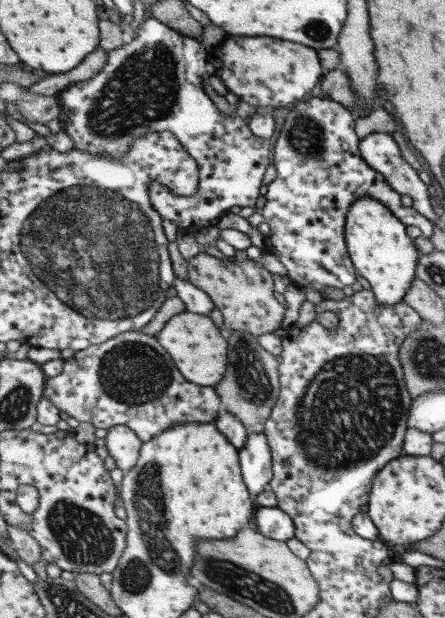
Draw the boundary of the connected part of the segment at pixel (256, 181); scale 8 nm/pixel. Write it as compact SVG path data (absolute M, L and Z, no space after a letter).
M155 17L144 20L137 27L138 37L129 44L109 52L105 69L90 80L75 83L58 95L62 111L68 118L62 123L64 132L73 139L74 149L99 154L99 156L127 156L137 138L143 138L151 132L171 131L183 148L199 162L199 189L186 197L175 196L167 186L152 182L150 185L151 202L165 220L171 220L178 229L198 231L217 225L217 222L233 206L251 206L256 208L261 198L265 170L271 164L271 142L268 138L257 136L251 130L250 121L243 118L231 118L223 114L215 102L203 90L203 80L209 78L207 72L209 50L201 48L201 40L180 34Z

